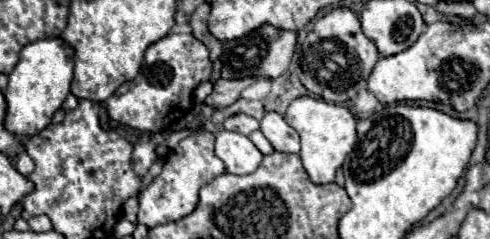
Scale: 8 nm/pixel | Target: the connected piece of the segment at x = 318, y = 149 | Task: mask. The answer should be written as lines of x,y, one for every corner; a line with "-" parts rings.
297,98
291,102
291,106
285,112
285,120
291,128
297,130
299,138
301,138
301,160
303,160
303,168
309,174
309,180
313,184
331,184
335,182
335,174
337,170
343,166
343,160
347,158
347,154
351,152
355,140
357,140
357,132
355,132
355,124
357,118
353,116
351,110
325,102
321,98

